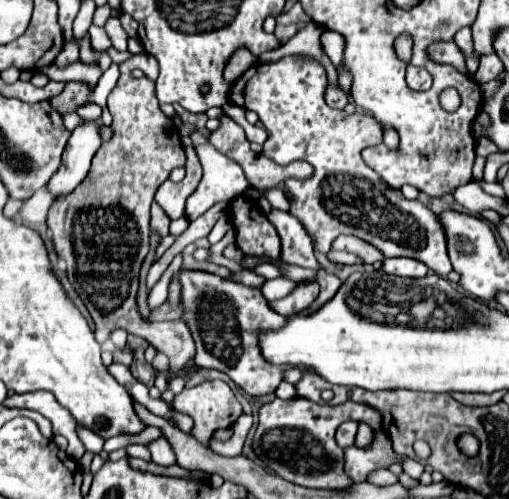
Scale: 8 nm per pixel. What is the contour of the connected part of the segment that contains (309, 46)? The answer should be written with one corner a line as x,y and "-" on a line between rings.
311,21
286,44
281,45
275,50
261,54
259,61
274,62
288,55
307,54
313,56
316,60
319,60
319,63
323,64
329,82
338,86
336,69
321,48
320,36
323,30
322,26

